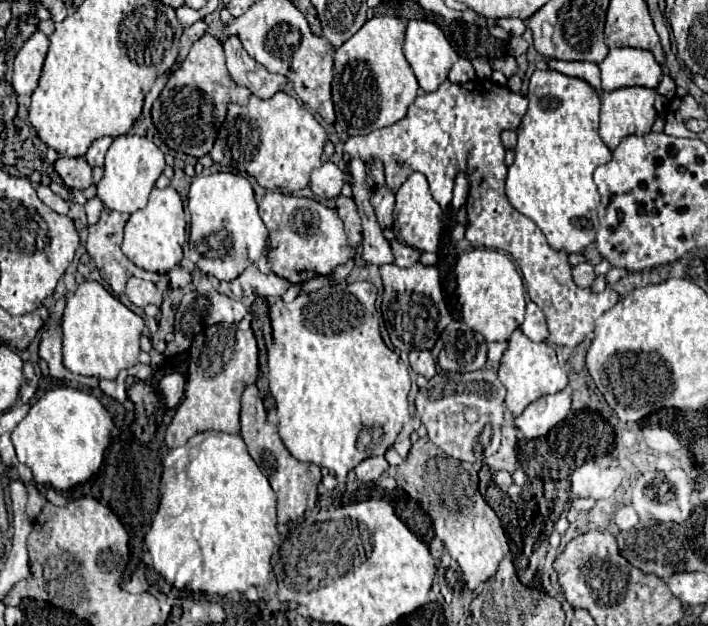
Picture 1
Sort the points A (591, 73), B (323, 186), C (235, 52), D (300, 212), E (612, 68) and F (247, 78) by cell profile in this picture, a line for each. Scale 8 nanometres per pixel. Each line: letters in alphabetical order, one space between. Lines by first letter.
A
B
C F
D
E

